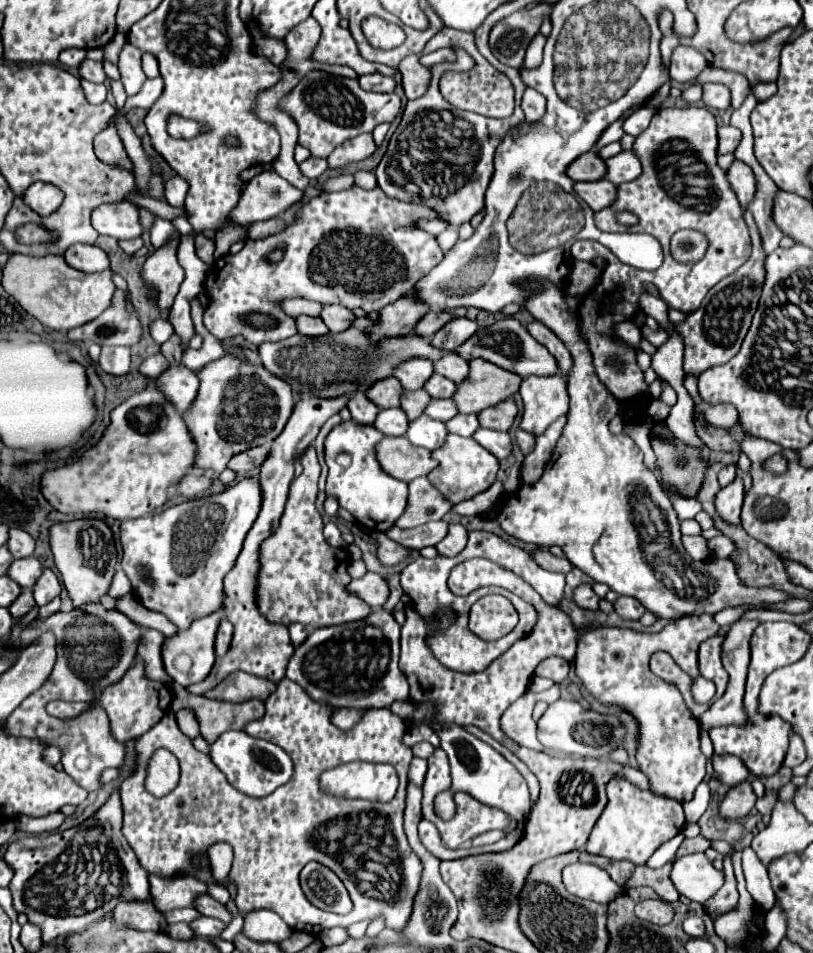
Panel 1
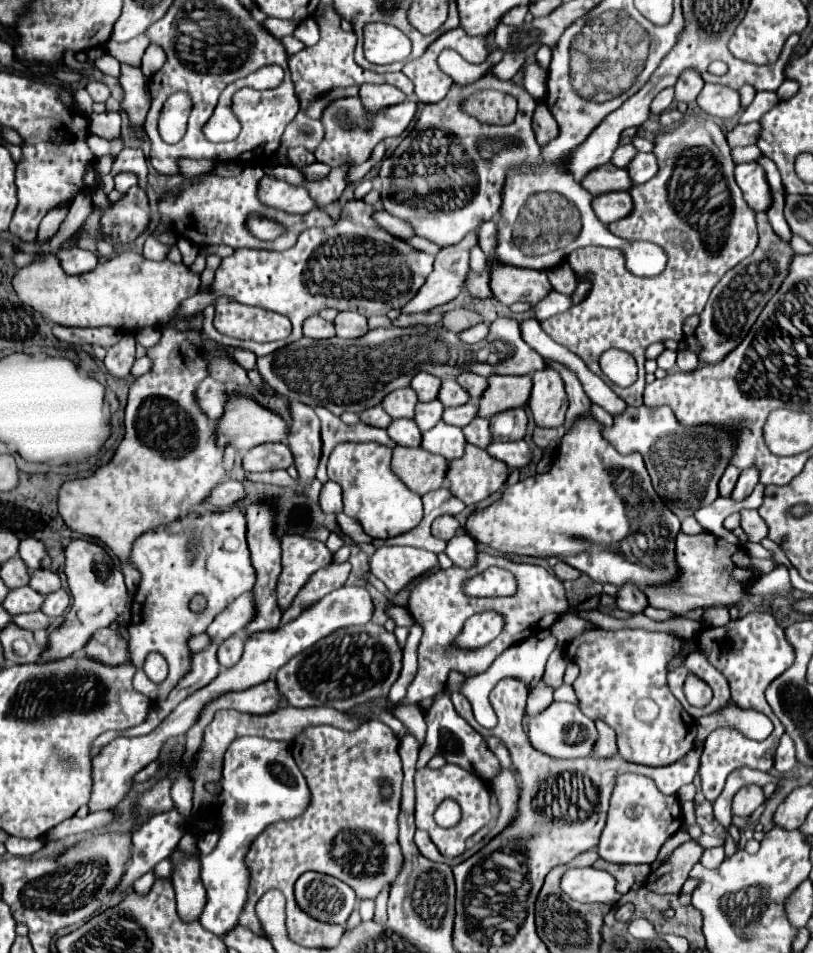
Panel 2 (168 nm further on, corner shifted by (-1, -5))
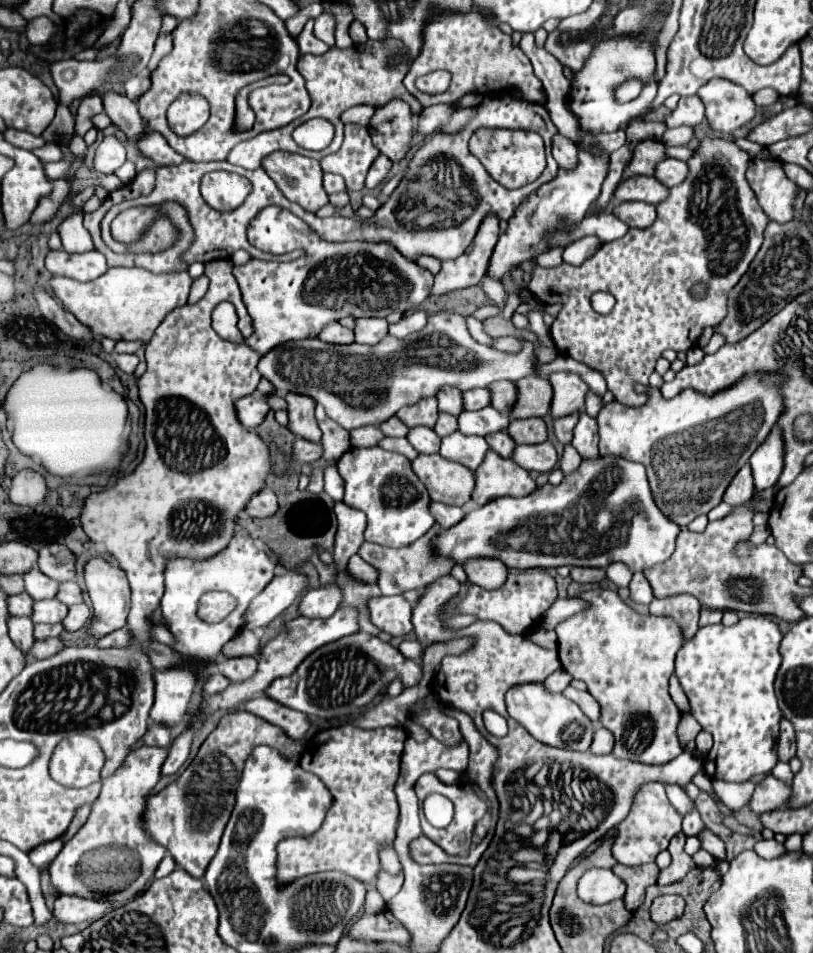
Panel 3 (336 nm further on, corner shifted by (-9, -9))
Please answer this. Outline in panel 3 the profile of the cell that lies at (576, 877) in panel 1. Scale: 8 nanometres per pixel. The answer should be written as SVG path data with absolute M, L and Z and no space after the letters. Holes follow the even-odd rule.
M590 868L578 882L578 896L590 904L608 904L622 898L626 884L606 868Z

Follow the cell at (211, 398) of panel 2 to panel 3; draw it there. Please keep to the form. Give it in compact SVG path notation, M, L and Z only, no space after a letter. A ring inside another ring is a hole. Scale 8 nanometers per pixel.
M244 396L244 398L238 400L236 410L238 410L240 422L248 430L254 430L264 422L266 414L270 412L270 404L264 398L258 398L258 396Z

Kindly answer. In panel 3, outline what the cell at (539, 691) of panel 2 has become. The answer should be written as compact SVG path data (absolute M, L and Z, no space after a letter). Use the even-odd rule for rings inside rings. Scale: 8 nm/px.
M558 668L556 672L552 672L546 678L546 688L552 690L552 692L562 692L570 684L570 680L572 680L572 676L568 672L564 672L562 668Z

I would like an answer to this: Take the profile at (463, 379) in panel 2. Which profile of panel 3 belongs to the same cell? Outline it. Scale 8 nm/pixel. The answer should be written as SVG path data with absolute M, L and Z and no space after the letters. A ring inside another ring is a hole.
M500 380L498 384L490 386L490 392L492 392L492 406L502 414L510 414L516 404L516 396L518 396L516 384Z

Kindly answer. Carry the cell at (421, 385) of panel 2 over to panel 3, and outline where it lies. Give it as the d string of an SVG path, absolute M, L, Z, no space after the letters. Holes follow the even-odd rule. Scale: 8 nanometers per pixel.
M440 388L438 392L438 408L440 412L448 412L454 416L460 416L464 412L464 402L462 402L462 392L458 388Z

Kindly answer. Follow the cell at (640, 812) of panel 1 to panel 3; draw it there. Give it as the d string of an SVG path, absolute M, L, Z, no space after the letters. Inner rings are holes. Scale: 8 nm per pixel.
M660 782L644 784L634 798L630 814L618 826L618 836L612 848L614 858L626 866L640 866L654 862L656 856L668 848L670 838L676 836L680 830L682 830L682 814L670 804L664 792L664 784Z

